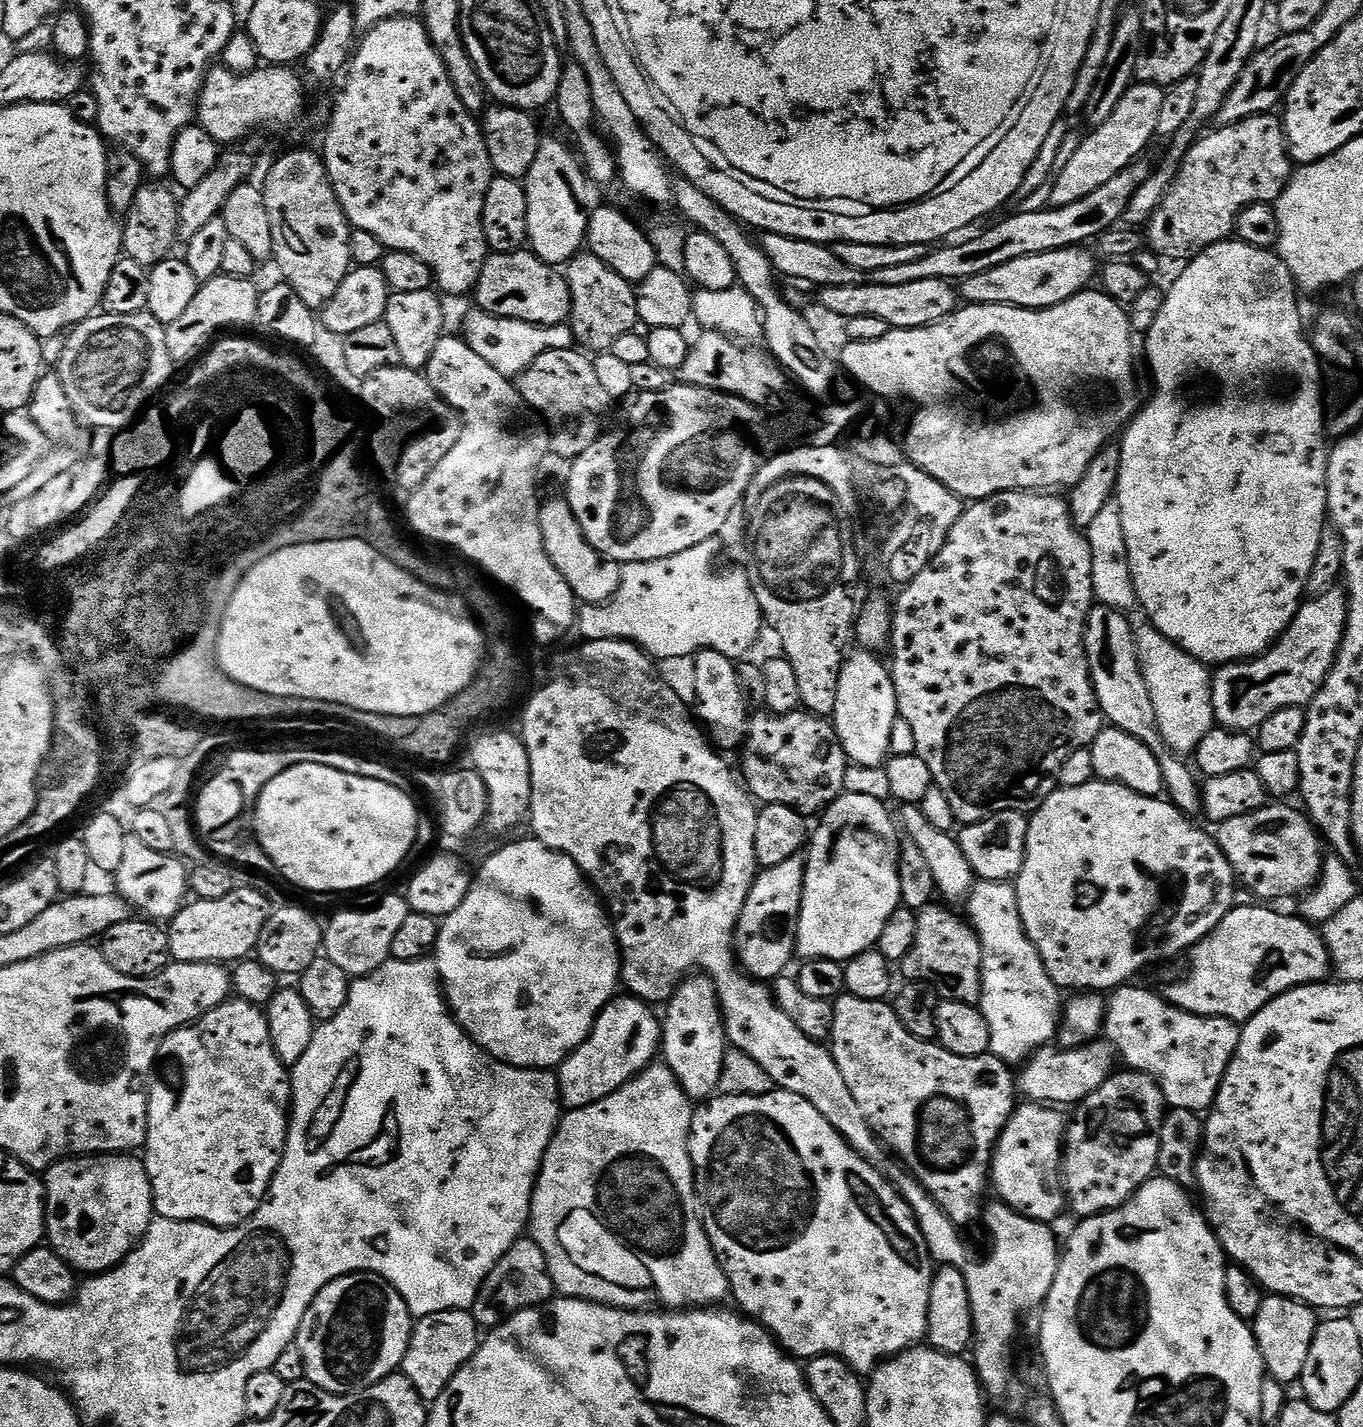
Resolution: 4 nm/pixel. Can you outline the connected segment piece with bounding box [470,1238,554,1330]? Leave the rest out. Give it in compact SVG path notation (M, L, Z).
M521 1238L514 1242L514 1246L510 1246L510 1250L506 1250L506 1254L502 1254L498 1266L494 1266L494 1270L490 1270L486 1282L482 1282L482 1286L478 1290L478 1298L473 1302L470 1311L481 1329L491 1330L499 1324L505 1324L510 1317L522 1310L539 1308L549 1303L553 1296L552 1279L550 1270L546 1266L546 1254L542 1254L542 1246L538 1246L538 1242L531 1238Z

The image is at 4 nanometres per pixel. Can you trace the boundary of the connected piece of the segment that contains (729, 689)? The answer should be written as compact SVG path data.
M705 648L696 653L691 664L692 672L696 675L692 680L692 688L696 691L694 712L699 723L706 729L709 741L721 753L729 754L735 748L737 751L744 743L750 723L750 705L742 694L742 686L738 686L737 661L726 658L726 654Z

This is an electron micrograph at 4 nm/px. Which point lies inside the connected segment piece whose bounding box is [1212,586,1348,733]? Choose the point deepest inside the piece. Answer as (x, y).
(1288, 675)

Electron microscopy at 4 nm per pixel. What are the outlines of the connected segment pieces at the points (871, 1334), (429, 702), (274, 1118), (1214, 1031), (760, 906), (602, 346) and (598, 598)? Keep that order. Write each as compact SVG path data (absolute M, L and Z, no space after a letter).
M783 1090L761 1096L717 1095L693 1111L688 1153L696 1172L696 1195L704 1217L704 1229L708 1231L712 1249L728 1279L731 1299L740 1303L739 1311L745 1317L764 1325L785 1352L804 1362L813 1356L837 1356L855 1372L868 1374L885 1360L899 1356L907 1348L917 1347L927 1337L934 1261L928 1253L928 1243L924 1240L912 1207L896 1191L895 1183L887 1180L873 1161L865 1160L856 1153L848 1141L838 1134L838 1130L830 1126L826 1117L806 1102L806 1098Z
M335 540L334 542L314 542L313 544L304 544L302 546L292 546L290 548L277 547L265 560L258 560L257 565L250 569L244 576L244 580L238 586L233 597L230 598L230 604L227 609L219 617L220 633L214 636L214 659L220 666L220 670L227 674L232 680L237 680L242 686L246 686L250 690L258 690L265 692L271 696L285 696L286 698L306 698L307 700L317 700L318 702L338 702L342 706L350 706L354 710L362 710L370 714L378 714L379 716L395 716L403 718L403 716L412 716L411 718L419 718L430 714L434 710L438 710L443 704L449 704L458 694L462 694L471 684L481 675L482 665L486 660L486 644L484 648L484 636L486 640L486 632L480 624L477 623L476 617L469 611L467 603L459 595L449 594L447 591L432 588L428 584L423 584L417 576L411 576L406 570L402 570L392 560L387 560L383 554L371 544L367 544L365 540Z
M229 998L210 1010L201 1020L187 1024L184 1028L174 1030L160 1042L159 1055L168 1060L176 1060L180 1072L184 1075L184 1085L180 1088L180 1096L168 1084L153 1083L148 1090L148 1139L142 1152L144 1169L148 1171L152 1187L152 1206L156 1216L171 1220L198 1220L201 1224L209 1224L215 1228L237 1228L251 1220L252 1215L260 1209L260 1201L268 1192L270 1182L282 1162L282 1154L288 1137L288 1121L292 1103L292 1082L289 1069L274 1054L274 1046L270 1042L267 1015L257 1005L248 1004L239 998Z
M1121 986L1107 997L1107 1012L1105 1014L1103 1035L1109 1041L1114 1042L1116 1055L1121 1061L1124 1060L1129 1069L1133 1072L1143 1072L1155 1080L1156 1085L1162 1090L1164 1095L1165 1105L1169 1109L1181 1108L1182 1110L1190 1110L1191 1112L1198 1112L1201 1114L1207 1113L1212 1105L1216 1102L1216 1095L1220 1089L1222 1078L1226 1074L1226 1070L1230 1066L1230 1062L1234 1058L1234 1054L1238 1050L1238 1042L1240 1041L1240 1028L1235 1023L1226 1018L1218 1018L1217 1016L1195 1016L1186 1010L1182 1010L1178 1006L1174 1006L1168 1000L1165 1000L1159 991L1151 992L1148 988L1132 988L1133 986Z
M803 855L791 856L786 858L786 862L778 862L778 866L763 869L752 884L746 906L742 906L742 914L738 918L734 952L740 967L753 980L771 982L785 975L789 971L788 963L796 956L805 867Z
M588 250L581 251L566 264L566 275L572 295L570 327L577 345L585 344L580 346L592 354L606 352L612 349L618 338L622 338L622 334L637 327L634 284L620 277L602 259Z
M545 499L540 510L540 525L546 554L554 562L558 574L566 578L570 590L574 590L577 601L585 605L607 604L612 600L622 582L621 565L615 560L601 556L598 550L594 550L594 546L590 546L590 542L582 534L578 518L573 514L567 499Z

